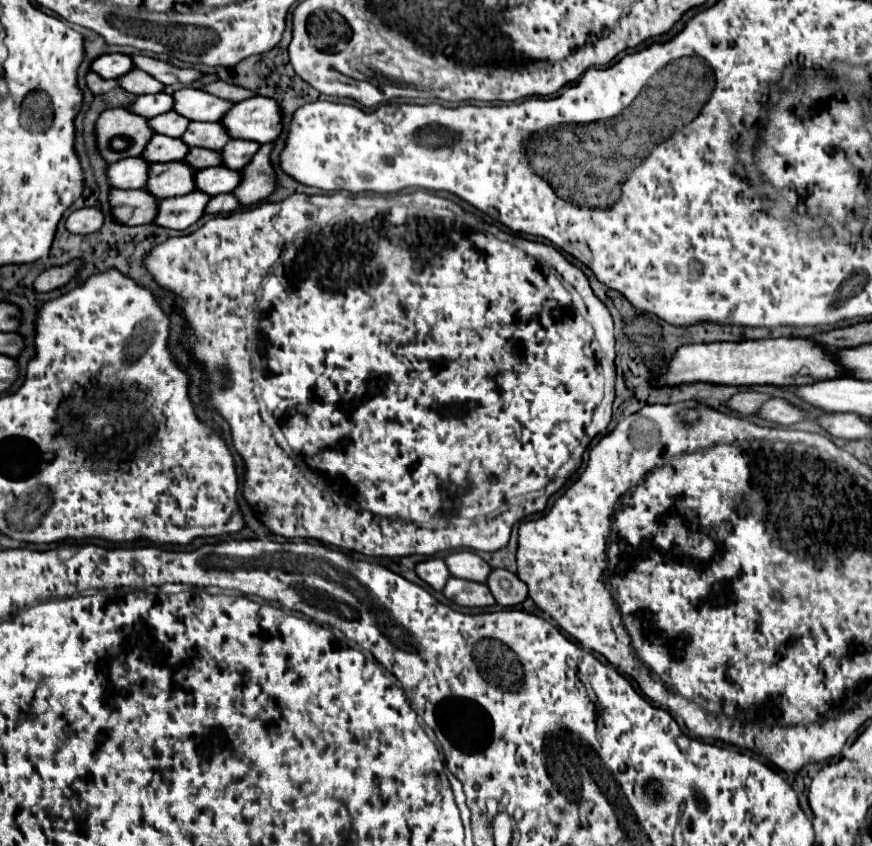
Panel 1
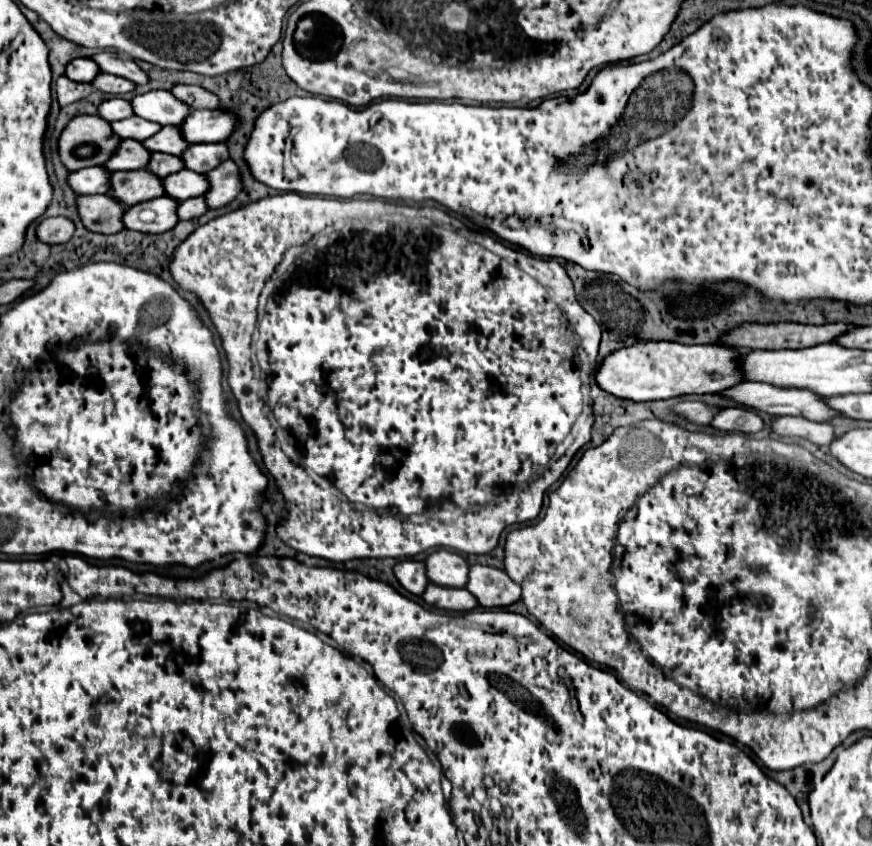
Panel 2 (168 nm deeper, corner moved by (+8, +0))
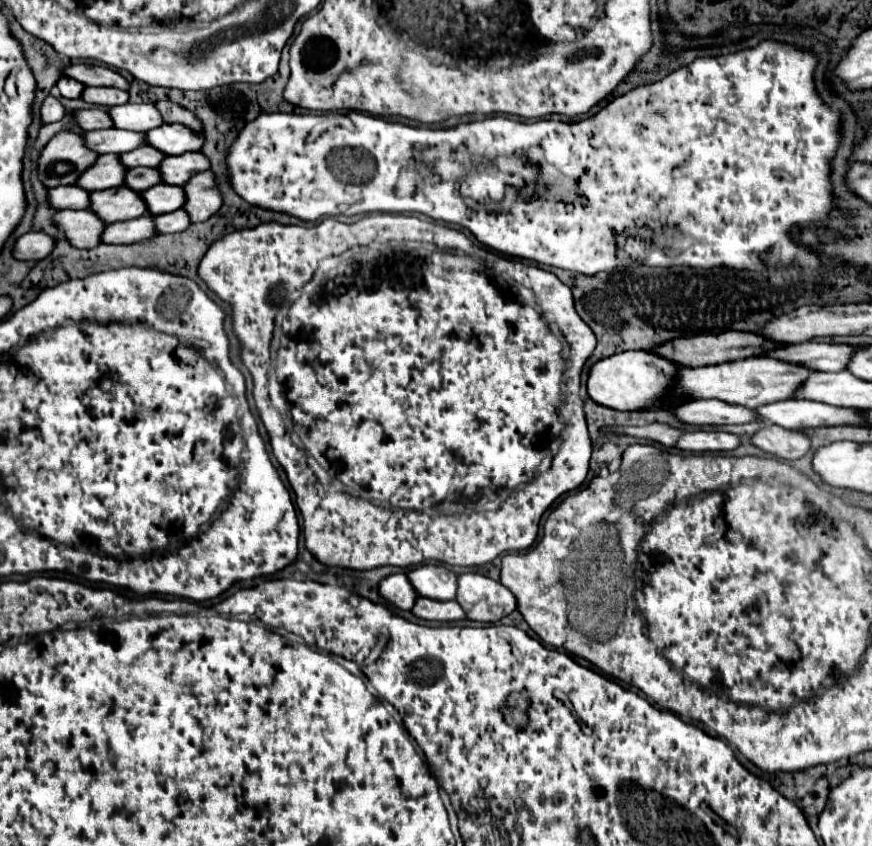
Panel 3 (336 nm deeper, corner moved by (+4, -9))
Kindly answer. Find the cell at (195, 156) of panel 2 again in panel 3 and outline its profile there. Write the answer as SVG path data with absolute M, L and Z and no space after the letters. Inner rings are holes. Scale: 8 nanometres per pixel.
M200 151L164 157L164 161L160 161L158 165L162 183L178 185L178 187L182 187L194 173L200 173L206 169L208 169L208 159Z

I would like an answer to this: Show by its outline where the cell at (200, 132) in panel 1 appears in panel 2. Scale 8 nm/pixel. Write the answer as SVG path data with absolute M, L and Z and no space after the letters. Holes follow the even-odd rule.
M164 126L156 136L150 136L148 140L144 140L144 146L150 152L166 152L166 154L180 156L180 152L184 152L184 148L190 148L192 144L184 140L178 126Z

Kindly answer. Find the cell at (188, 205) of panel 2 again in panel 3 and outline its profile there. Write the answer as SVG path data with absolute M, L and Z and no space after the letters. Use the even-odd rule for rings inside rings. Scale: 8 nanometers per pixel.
M180 209L178 211L172 211L172 213L166 213L166 215L156 215L154 217L156 221L156 231L162 235L162 233L176 233L176 231L184 231L188 227L188 217L186 213L182 213Z

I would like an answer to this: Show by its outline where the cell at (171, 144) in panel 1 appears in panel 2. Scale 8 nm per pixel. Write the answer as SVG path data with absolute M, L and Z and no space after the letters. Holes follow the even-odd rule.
M122 140L118 150L114 152L112 160L108 160L104 166L112 172L116 170L140 170L150 164L150 152L144 148L142 142L136 140Z

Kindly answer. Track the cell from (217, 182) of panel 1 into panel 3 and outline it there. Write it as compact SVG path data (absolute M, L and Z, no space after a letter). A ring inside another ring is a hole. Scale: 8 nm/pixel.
M164 183L142 191L140 197L144 197L144 203L148 205L148 211L152 215L172 213L184 205L184 191L180 187L164 185Z

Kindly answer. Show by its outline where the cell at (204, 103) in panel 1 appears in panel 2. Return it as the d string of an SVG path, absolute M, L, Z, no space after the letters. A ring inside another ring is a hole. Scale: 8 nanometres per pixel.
M152 90L142 96L136 96L132 100L132 108L136 116L158 122L162 126L178 126L192 112L192 108L188 108L188 104L184 104L182 100L176 100L176 96L172 96L170 90Z

